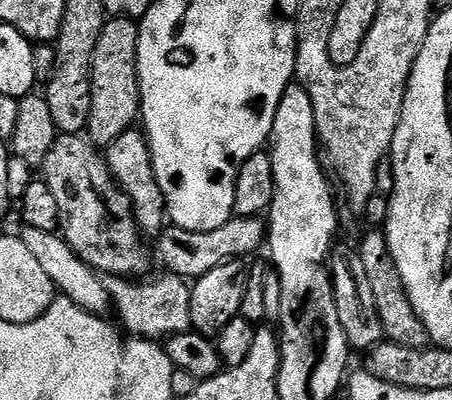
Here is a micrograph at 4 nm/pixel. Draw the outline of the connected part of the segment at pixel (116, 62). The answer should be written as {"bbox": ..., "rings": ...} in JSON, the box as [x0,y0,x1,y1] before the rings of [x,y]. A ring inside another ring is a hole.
{"bbox":[85,17,141,145],"rings":[[[111,17],[104,22],[91,62],[91,108],[85,132],[95,145],[112,143],[121,133],[132,130],[141,115],[137,77],[139,23],[126,17]],[[100,143],[100,144],[99,144]]]}

